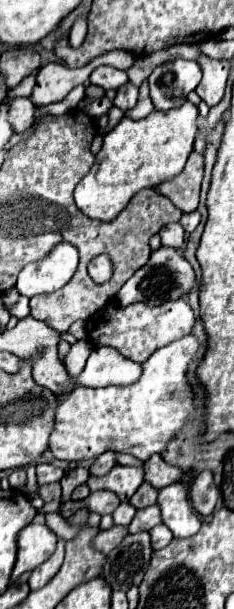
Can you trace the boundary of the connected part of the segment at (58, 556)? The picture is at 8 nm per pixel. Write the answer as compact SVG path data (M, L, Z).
M58 539L56 551L54 551L40 567L36 567L36 569L32 571L32 575L30 575L30 579L28 579L28 585L30 585L32 591L44 587L44 585L58 573L60 565L62 565L62 561L64 561L64 543L66 543L64 539Z

